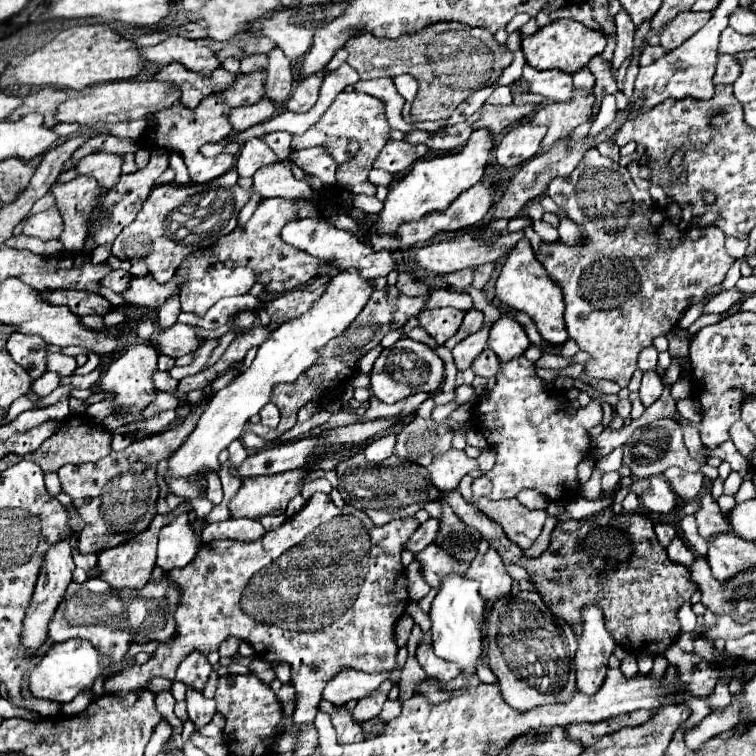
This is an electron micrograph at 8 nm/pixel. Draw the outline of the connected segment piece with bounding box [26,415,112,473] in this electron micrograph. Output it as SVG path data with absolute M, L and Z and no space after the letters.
M68 415L66 419L62 419L58 431L48 437L36 451L28 453L26 459L34 461L42 467L42 473L52 473L58 471L62 465L66 463L86 463L86 461L98 461L102 457L106 457L108 453L112 453L112 435L106 431L106 427L98 421L94 421L88 415Z

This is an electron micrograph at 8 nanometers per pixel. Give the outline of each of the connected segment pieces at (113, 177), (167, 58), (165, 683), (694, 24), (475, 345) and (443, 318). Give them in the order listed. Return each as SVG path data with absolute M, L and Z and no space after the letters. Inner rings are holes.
M94 153L84 157L76 165L78 175L92 175L102 189L112 189L116 181L120 179L120 155L108 155L108 153Z
M168 37L166 41L162 41L158 45L144 47L142 57L156 65L166 65L166 63L178 61L184 67L198 71L202 75L210 75L212 69L220 65L216 61L216 53L212 53L210 47L198 45L196 41L186 39L186 37ZM212 61L214 61L214 65L212 65Z
M157 677L157 678L154 678L152 681L150 681L150 683L148 683L146 687L144 687L144 690L148 690L156 694L161 691L170 690L171 686L172 686L172 681L161 677Z
M684 11L678 13L672 21L668 21L668 25L664 25L664 29L660 31L660 45L666 51L676 49L684 39L692 37L698 29L702 29L708 21L710 13L694 13L694 11Z
M482 327L478 333L466 337L464 341L460 341L452 349L452 357L454 357L454 363L456 363L458 371L466 371L474 363L474 359L484 351L486 339L488 339L488 329L490 327Z
M432 309L432 311L422 311L418 315L418 321L420 321L420 327L430 335L434 337L434 341L438 345L444 345L446 339L450 339L462 325L462 319L464 319L464 311L460 309Z

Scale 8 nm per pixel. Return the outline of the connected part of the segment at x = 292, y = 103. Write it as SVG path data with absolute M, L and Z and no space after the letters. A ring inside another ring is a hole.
M318 71L308 75L306 79L298 81L298 85L292 89L292 95L288 97L288 101L284 103L286 111L294 111L294 113L306 113L314 107L314 103L318 101L318 91L322 85L326 71Z

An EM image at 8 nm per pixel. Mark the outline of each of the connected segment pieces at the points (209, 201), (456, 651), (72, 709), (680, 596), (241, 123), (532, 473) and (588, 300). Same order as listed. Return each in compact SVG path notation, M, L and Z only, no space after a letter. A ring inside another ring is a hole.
M230 169L216 181L204 185L156 185L136 219L126 225L112 243L112 255L132 265L146 263L158 283L168 283L176 265L180 265L188 253L212 245L234 231L238 213L248 203L248 191L242 189L236 179L236 169Z
M446 575L440 583L440 589L432 601L430 619L432 619L432 645L434 653L446 661L458 663L460 671L470 675L476 671L480 653L482 653L482 627L484 627L484 605L486 601L478 595L476 581L462 575Z
M84 691L84 693L80 693L74 701L60 705L60 713L62 713L62 715L68 715L68 717L78 715L78 713L82 713L82 711L90 705L90 701L92 701L92 691Z
M454 489L440 497L440 503L448 503L454 513L482 533L482 539L496 549L506 563L518 563L530 571L532 581L538 585L544 603L556 615L568 621L576 633L580 633L580 609L586 603L594 603L604 611L606 627L618 645L632 651L646 651L651 655L664 653L664 649L678 637L678 609L686 603L696 585L688 579L688 567L676 565L668 559L666 549L654 535L654 523L644 515L612 515L604 509L600 515L558 523L552 531L548 551L536 559L524 559L522 549L514 545L506 533L490 517L484 517L472 503L464 501ZM624 547L630 547L630 553ZM610 559L610 561L608 561ZM606 569L606 579L598 579L598 571Z
M264 95L264 97L260 97L260 101L252 103L252 105L242 105L242 107L232 109L232 113L228 113L228 121L232 123L232 127L236 131L244 131L256 123L270 119L274 115L274 111L276 111L274 103Z
M526 357L512 359L502 363L500 373L496 375L496 385L492 391L480 397L480 403L474 407L476 427L486 437L490 449L496 453L496 465L482 477L472 483L472 503L480 497L488 499L506 499L516 497L522 489L534 489L542 493L548 501L572 501L578 495L578 473L576 467L590 453L590 429L602 421L602 407L592 401L586 407L580 407L574 415L566 411L566 401L558 395L542 389L542 381L534 373L534 365Z
M590 149L568 177L556 177L556 181L548 185L546 193L582 231L582 241L576 245L542 241L540 249L536 251L536 259L544 265L548 277L560 285L564 293L564 321L568 335L582 351L592 355L592 361L584 371L590 377L610 379L620 387L628 385L631 392L637 392L643 376L643 371L636 367L638 353L652 345L658 335L666 335L670 329L674 329L684 309L700 303L708 289L720 285L732 267L734 259L724 249L724 233L716 229L716 225L708 225L704 227L704 235L700 239L688 239L686 231L680 231L678 225L670 221L666 209L658 209L650 193L640 191L634 185L626 167L614 163L608 157L602 157L596 149Z

